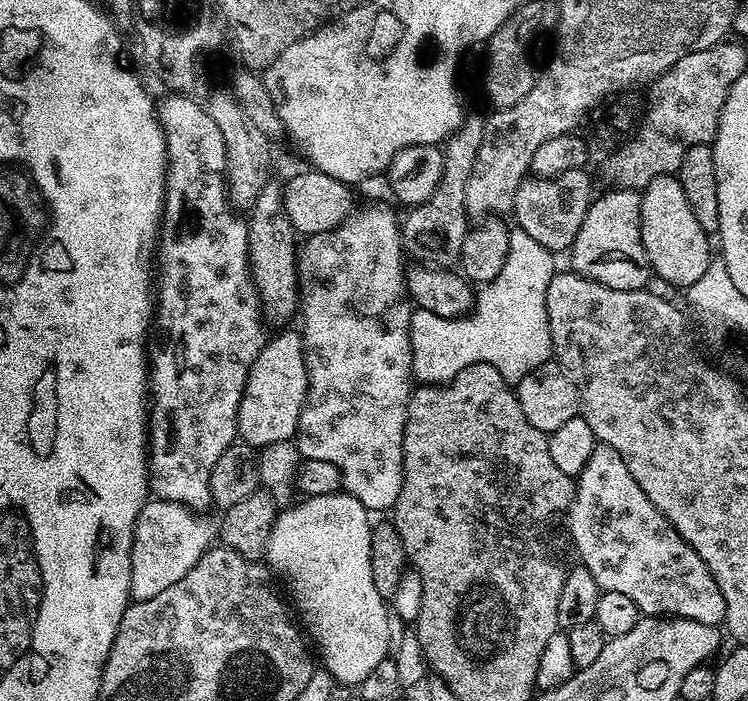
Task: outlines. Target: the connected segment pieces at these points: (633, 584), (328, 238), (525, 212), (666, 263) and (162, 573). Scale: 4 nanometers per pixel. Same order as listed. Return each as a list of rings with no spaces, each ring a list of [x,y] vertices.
[[[597,443],[594,454],[590,454],[590,462],[586,462],[582,474],[575,477],[574,483],[576,494],[572,497],[571,505],[566,512],[568,532],[572,535],[572,544],[576,547],[577,554],[580,555],[579,563],[586,570],[590,570],[590,574],[594,574],[594,582],[598,582],[601,592],[617,592],[618,594],[626,594],[629,598],[634,598],[634,602],[640,607],[641,613],[646,616],[681,616],[694,622],[706,622],[717,626],[724,624],[726,602],[722,598],[710,570],[702,562],[702,558],[698,558],[696,551],[680,537],[678,530],[674,530],[674,526],[661,514],[658,506],[654,506],[654,502],[650,502],[650,498],[646,498],[642,486],[638,486],[638,482],[634,482],[634,474],[630,474],[630,470],[626,470],[626,462],[622,462],[618,450]]]
[[[364,204],[355,209],[351,216],[347,216],[334,230],[314,234],[307,237],[299,245],[298,259],[296,261],[296,275],[298,277],[298,320],[304,323],[302,335],[304,341],[305,366],[308,371],[308,396],[305,398],[304,409],[298,418],[294,443],[304,460],[317,460],[318,462],[331,462],[338,466],[340,483],[343,491],[348,492],[369,513],[384,512],[395,509],[396,499],[402,490],[404,477],[404,455],[402,454],[402,438],[406,426],[408,413],[408,399],[414,391],[414,377],[412,375],[412,347],[410,346],[410,326],[412,325],[413,305],[406,291],[404,273],[406,271],[405,253],[402,251],[400,239],[401,221],[396,220],[396,212],[388,204]]]
[[[575,168],[574,170],[566,170],[557,176],[536,176],[521,181],[514,194],[514,202],[510,213],[511,219],[516,219],[514,221],[515,227],[520,228],[526,234],[530,234],[530,238],[534,238],[534,242],[538,242],[538,246],[546,246],[546,250],[550,250],[553,254],[567,253],[572,247],[578,230],[582,230],[586,210],[592,205],[594,199],[592,180],[586,173],[587,171],[584,168]]]
[[[675,175],[654,178],[640,192],[640,229],[649,268],[666,282],[674,282],[676,289],[687,290],[706,272],[710,236],[698,226],[698,218],[694,218],[694,210],[690,210],[690,202],[686,202],[686,193]]]
[[[149,499],[136,519],[132,535],[132,590],[133,601],[149,600],[154,594],[174,586],[181,578],[186,578],[190,570],[202,558],[202,554],[213,547],[218,536],[218,528],[208,516],[175,504],[169,500]]]

